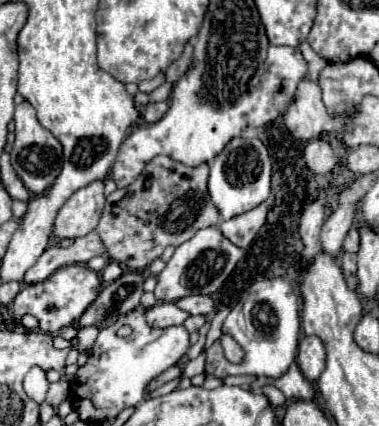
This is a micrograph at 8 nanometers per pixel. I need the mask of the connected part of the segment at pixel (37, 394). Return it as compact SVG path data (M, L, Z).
M35 366L27 376L25 376L25 392L29 394L29 398L33 398L35 402L43 402L45 394L47 394L49 382L45 378L45 370L41 370L39 366Z

